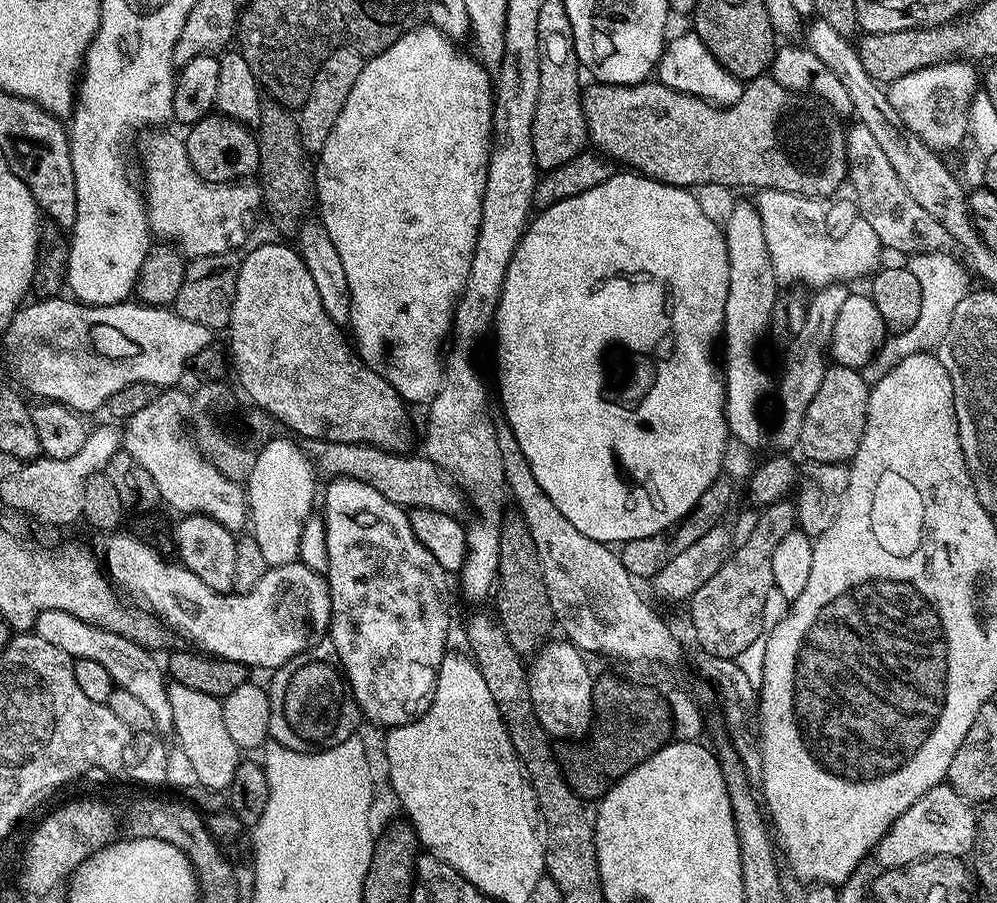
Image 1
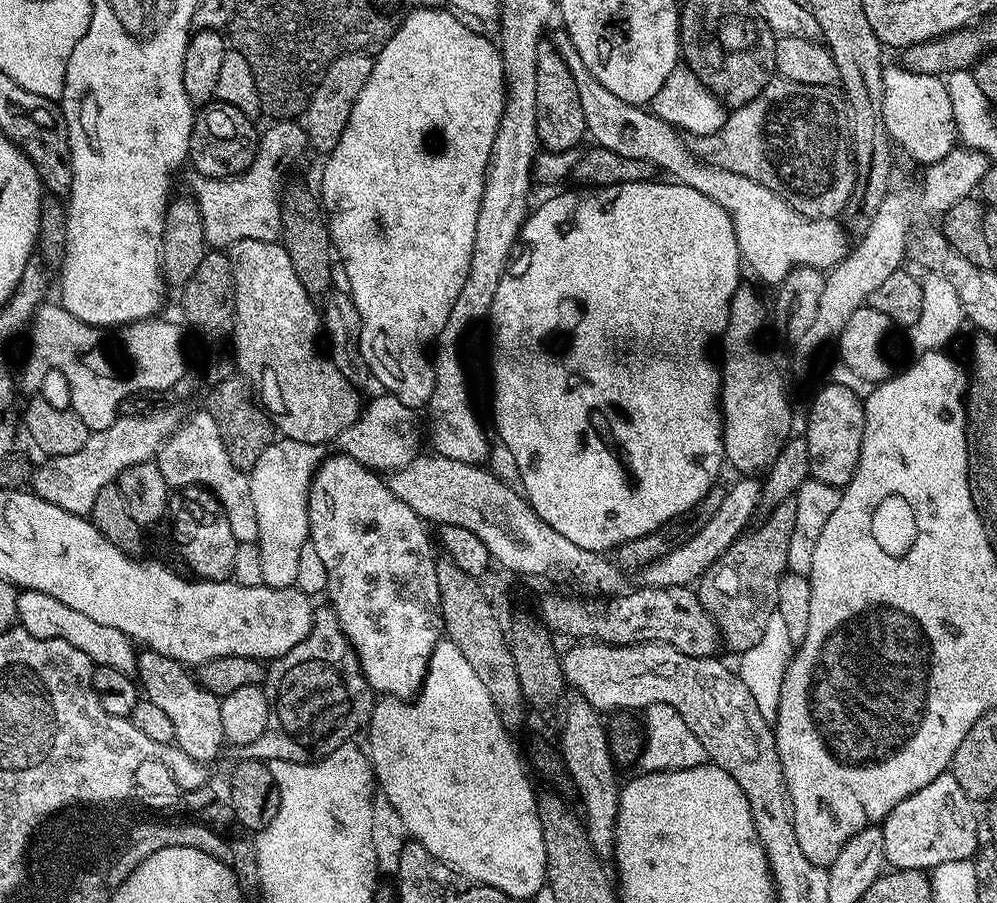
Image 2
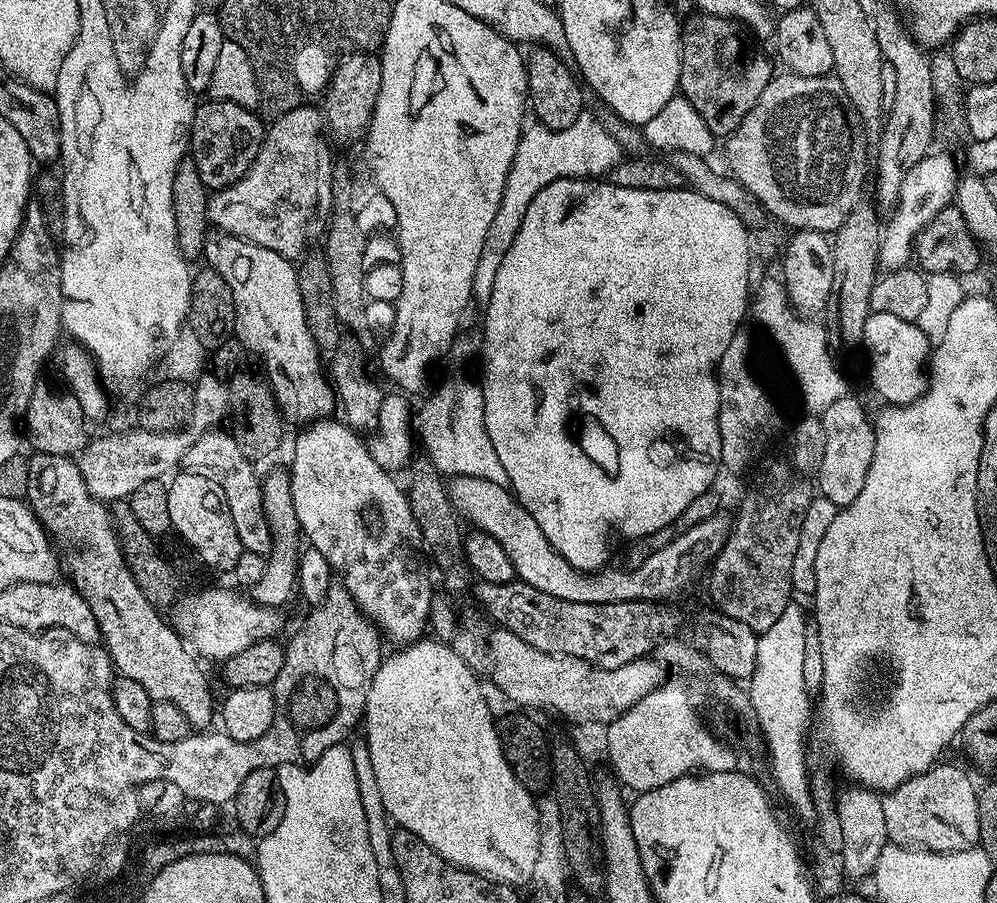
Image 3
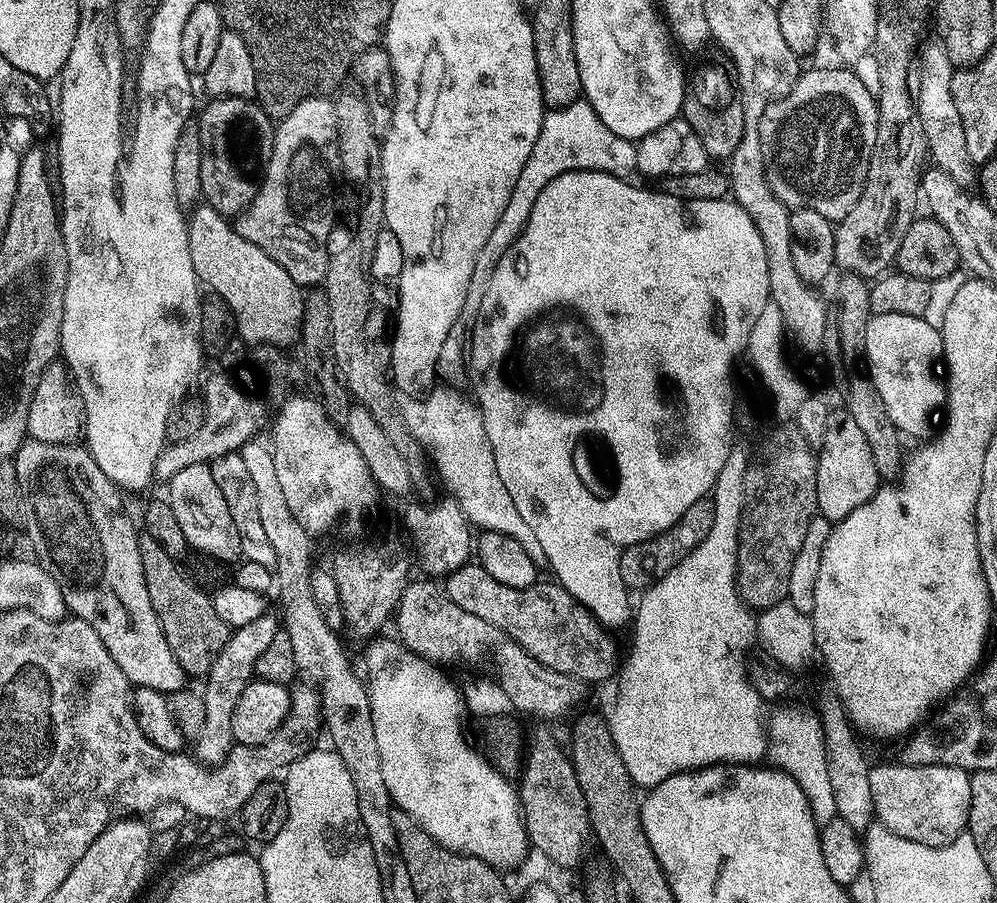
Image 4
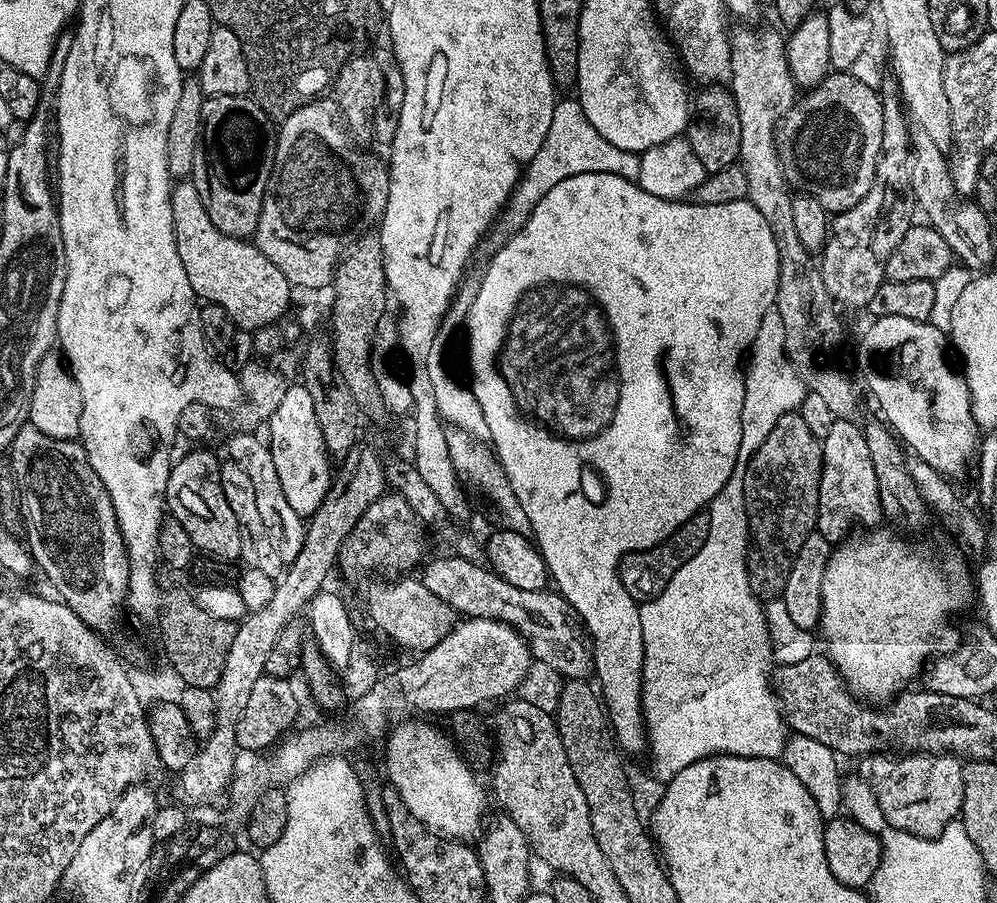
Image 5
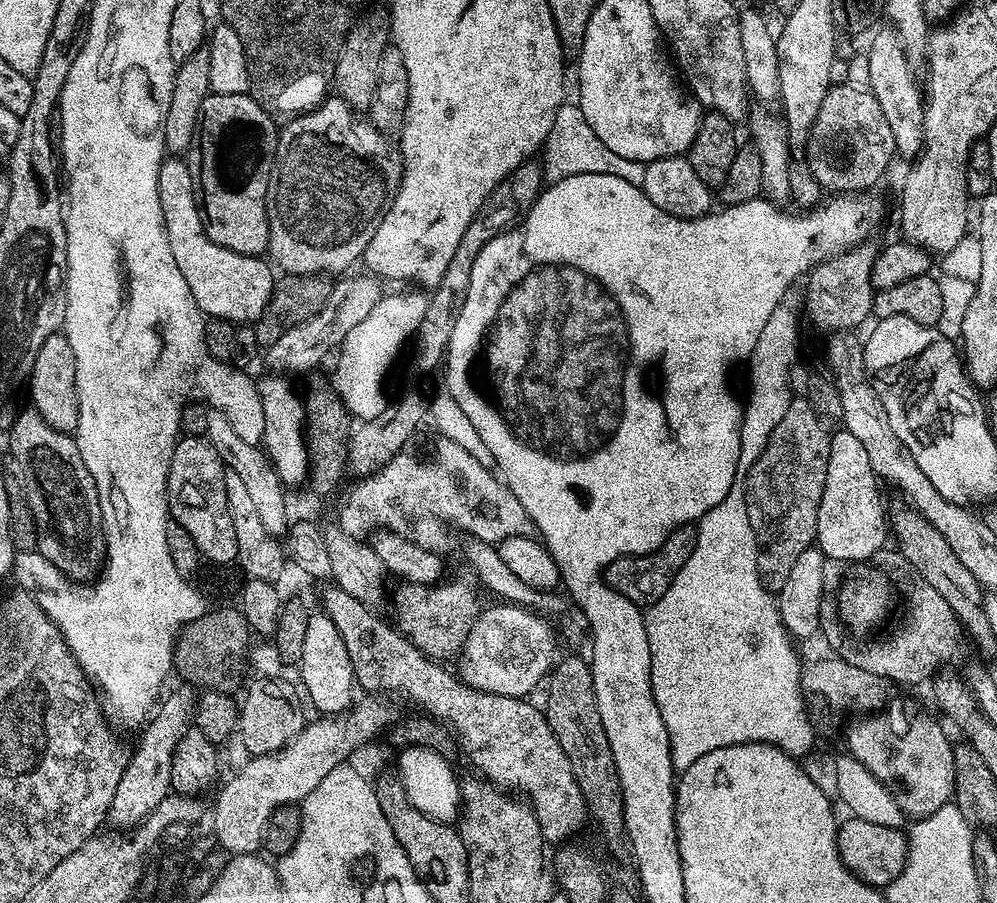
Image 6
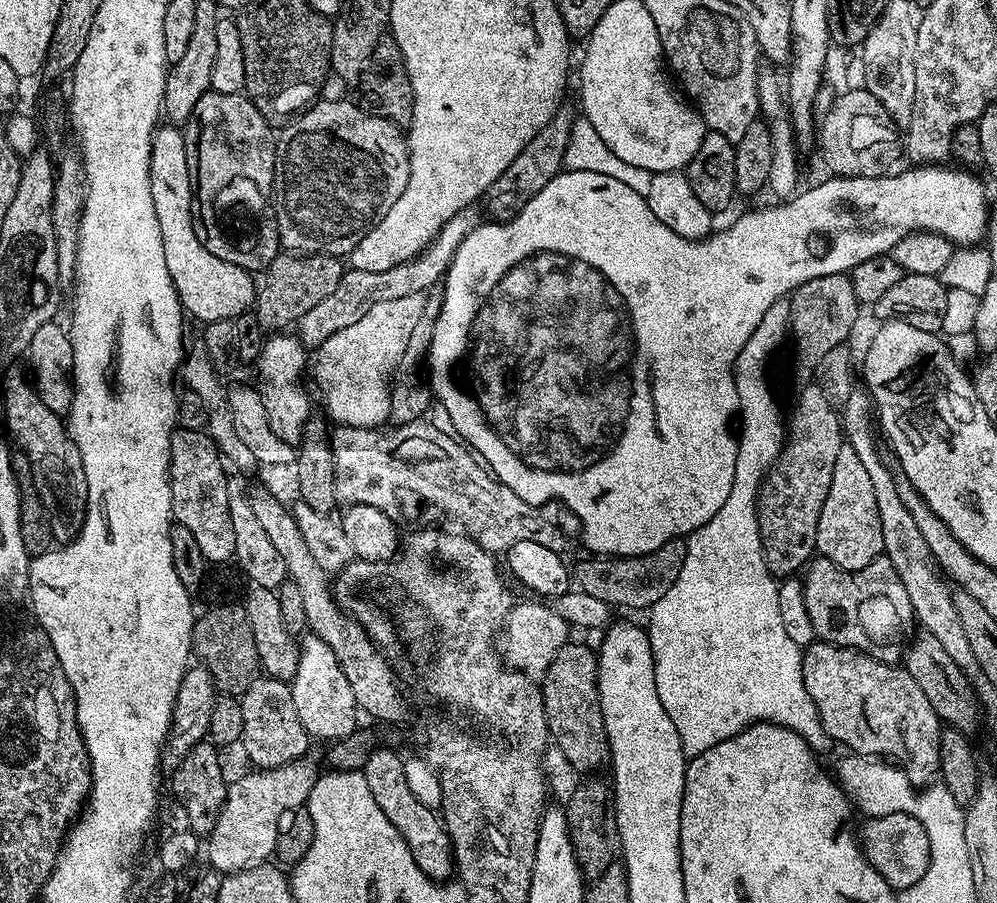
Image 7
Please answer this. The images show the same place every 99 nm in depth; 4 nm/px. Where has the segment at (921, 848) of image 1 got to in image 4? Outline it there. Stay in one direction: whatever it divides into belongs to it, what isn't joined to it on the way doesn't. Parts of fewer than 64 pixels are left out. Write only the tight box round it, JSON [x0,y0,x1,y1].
[869,762,971,848]

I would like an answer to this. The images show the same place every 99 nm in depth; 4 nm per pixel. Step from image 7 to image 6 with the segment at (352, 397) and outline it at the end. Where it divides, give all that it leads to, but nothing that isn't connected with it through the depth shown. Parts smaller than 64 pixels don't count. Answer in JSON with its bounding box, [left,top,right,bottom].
[334,290,428,421]

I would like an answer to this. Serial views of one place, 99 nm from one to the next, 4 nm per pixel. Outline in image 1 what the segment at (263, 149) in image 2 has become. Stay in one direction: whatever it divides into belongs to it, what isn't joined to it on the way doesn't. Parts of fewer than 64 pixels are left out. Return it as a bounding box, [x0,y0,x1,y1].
[146,136,262,258]

